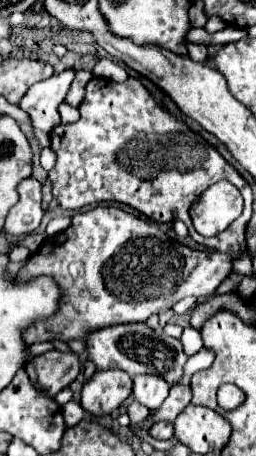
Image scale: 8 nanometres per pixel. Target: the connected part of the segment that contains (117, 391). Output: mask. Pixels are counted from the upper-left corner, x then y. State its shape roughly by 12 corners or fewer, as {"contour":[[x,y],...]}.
{"contour":[[95,371],[81,393],[93,417],[111,415],[131,395],[125,371]]}

